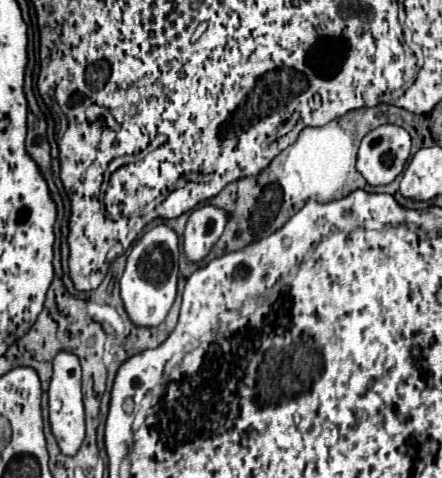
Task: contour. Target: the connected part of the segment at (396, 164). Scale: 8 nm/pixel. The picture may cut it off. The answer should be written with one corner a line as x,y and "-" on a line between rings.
379,126
371,130
357,152
357,172
371,186
391,184
409,158
411,138
399,126

